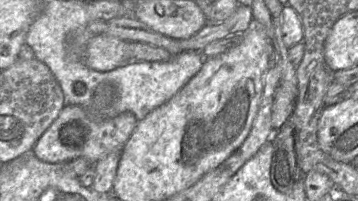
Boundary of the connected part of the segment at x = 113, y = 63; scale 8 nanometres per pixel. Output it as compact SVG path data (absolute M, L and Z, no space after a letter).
M96 35L88 43L85 64L96 71L113 70L128 62L126 41L110 35Z

